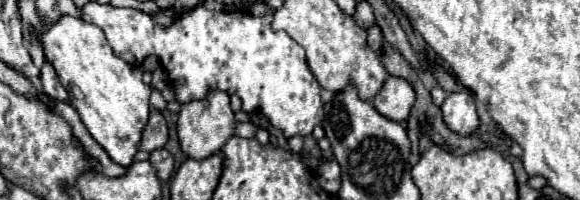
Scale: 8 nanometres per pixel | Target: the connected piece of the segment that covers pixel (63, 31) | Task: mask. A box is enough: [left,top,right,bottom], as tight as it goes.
[34,16,152,168]

